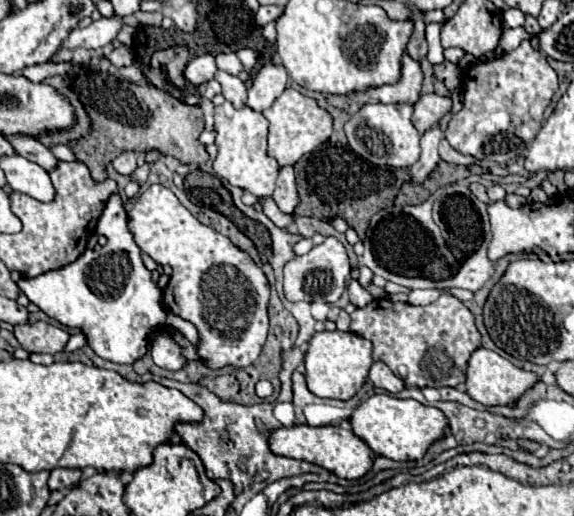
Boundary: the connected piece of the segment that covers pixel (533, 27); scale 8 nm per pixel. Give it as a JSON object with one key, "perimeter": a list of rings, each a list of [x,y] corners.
{"perimeter":[[[527,17],[527,23],[525,23],[525,31],[529,33],[529,41],[531,41],[531,45],[533,45],[533,49],[537,49],[539,51],[539,45],[537,45],[537,33],[541,31],[541,27],[539,27],[539,23],[537,23],[537,19],[535,17]]]}

